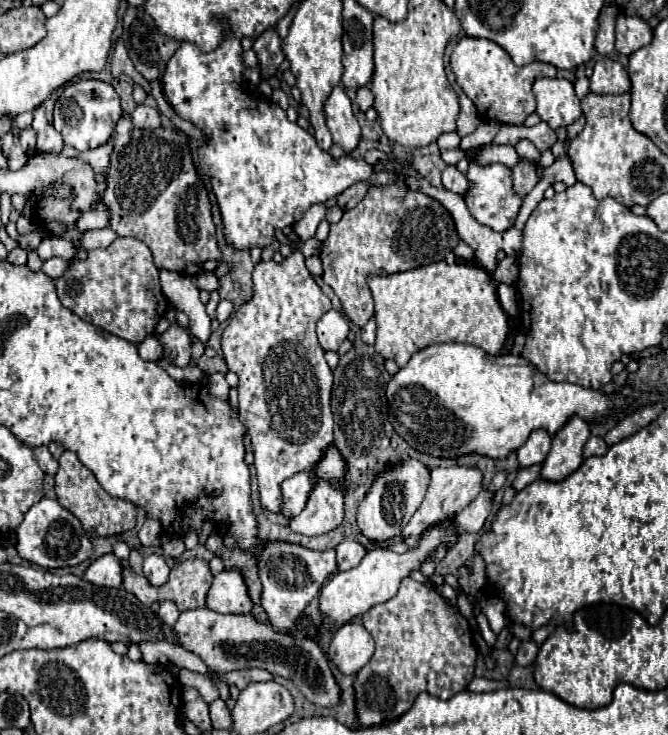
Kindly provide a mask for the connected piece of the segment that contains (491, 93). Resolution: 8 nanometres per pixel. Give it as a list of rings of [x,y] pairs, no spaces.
[[[461,37],[457,41],[449,57],[449,65],[455,75],[455,83],[475,103],[479,115],[505,125],[521,125],[525,117],[535,111],[535,97],[531,93],[533,81],[539,77],[555,77],[557,73],[553,65],[541,61],[533,61],[529,65],[517,67],[497,43],[489,39],[473,39],[473,37]]]

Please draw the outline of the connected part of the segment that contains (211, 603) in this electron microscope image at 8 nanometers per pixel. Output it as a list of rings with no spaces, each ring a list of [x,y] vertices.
[[[225,567],[215,575],[207,595],[207,607],[219,613],[249,613],[253,601],[249,597],[245,577],[235,567]]]

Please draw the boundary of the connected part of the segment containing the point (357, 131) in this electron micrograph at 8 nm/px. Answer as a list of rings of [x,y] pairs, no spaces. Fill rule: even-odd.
[[[335,87],[329,99],[325,101],[325,115],[327,115],[327,127],[333,135],[333,143],[339,145],[345,153],[357,149],[361,139],[361,127],[353,115],[351,101],[345,95],[343,87]]]

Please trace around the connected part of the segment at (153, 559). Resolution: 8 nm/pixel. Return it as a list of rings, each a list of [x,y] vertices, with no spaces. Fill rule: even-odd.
[[[151,553],[143,559],[143,575],[151,581],[151,585],[163,585],[169,577],[169,565],[165,561],[163,555],[157,555],[157,553]]]

